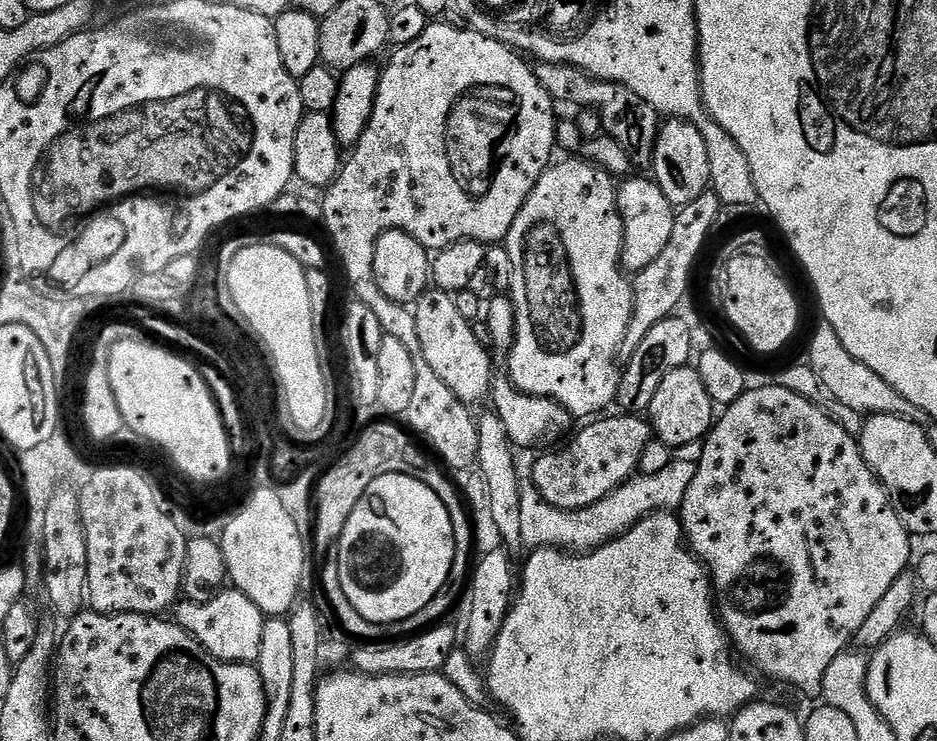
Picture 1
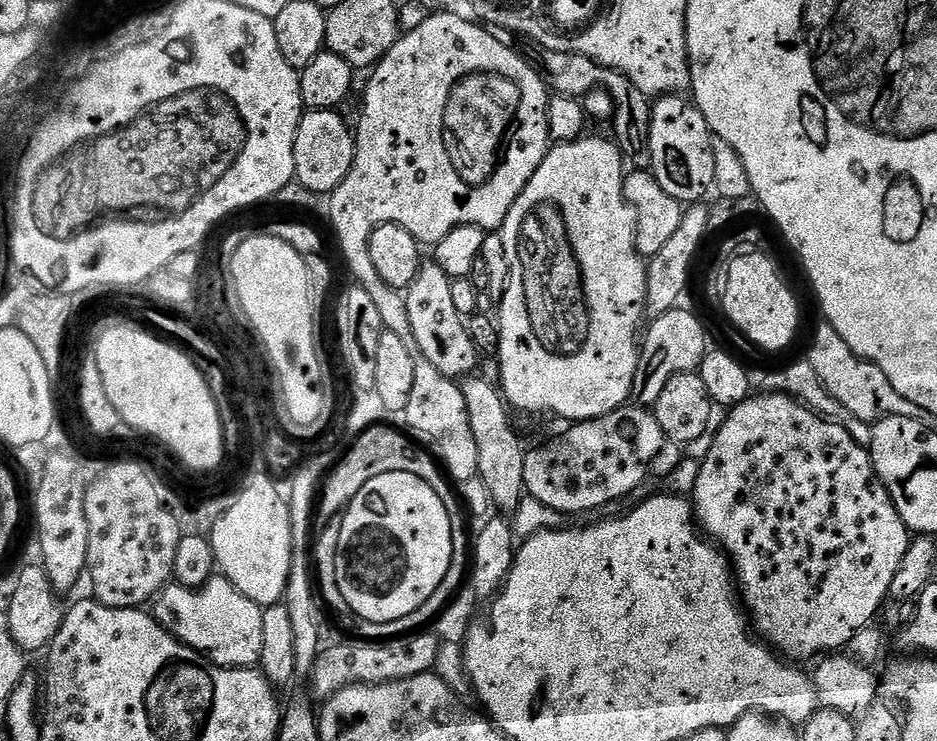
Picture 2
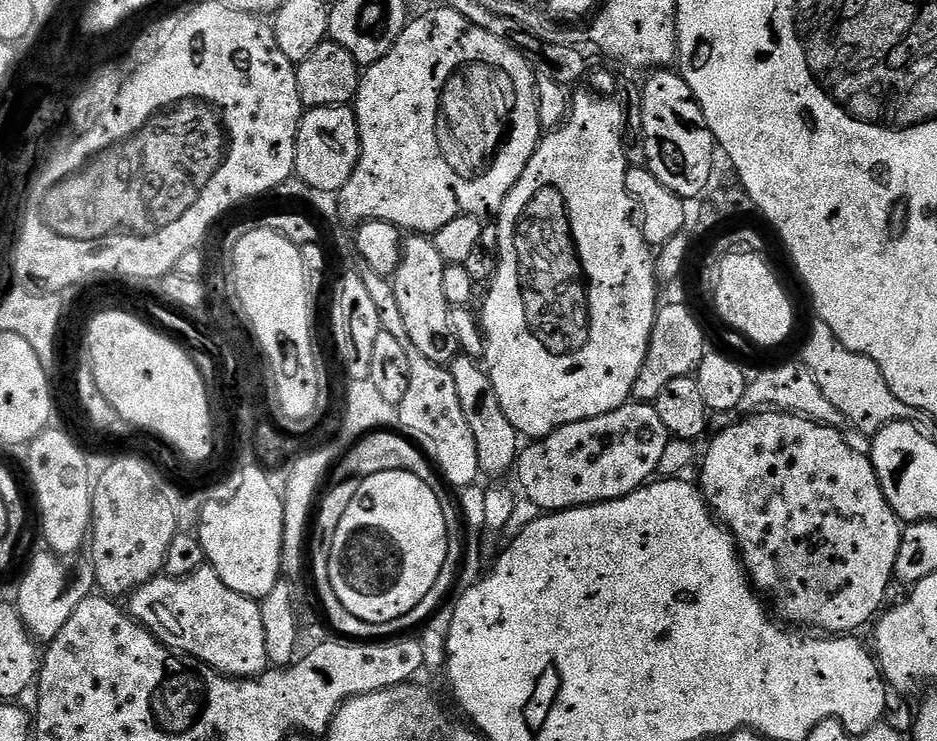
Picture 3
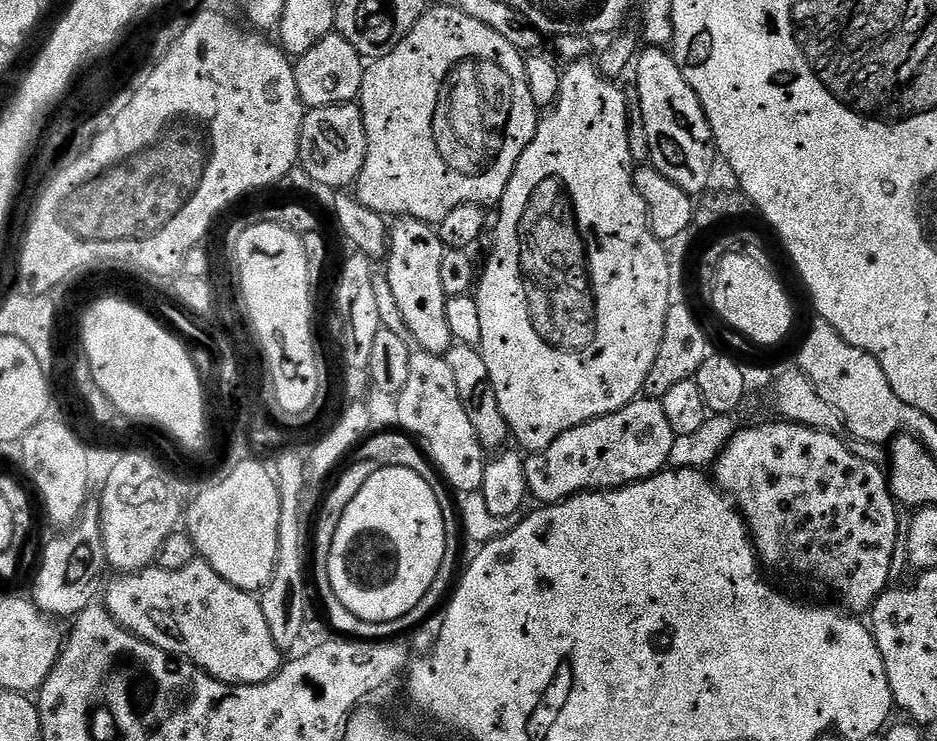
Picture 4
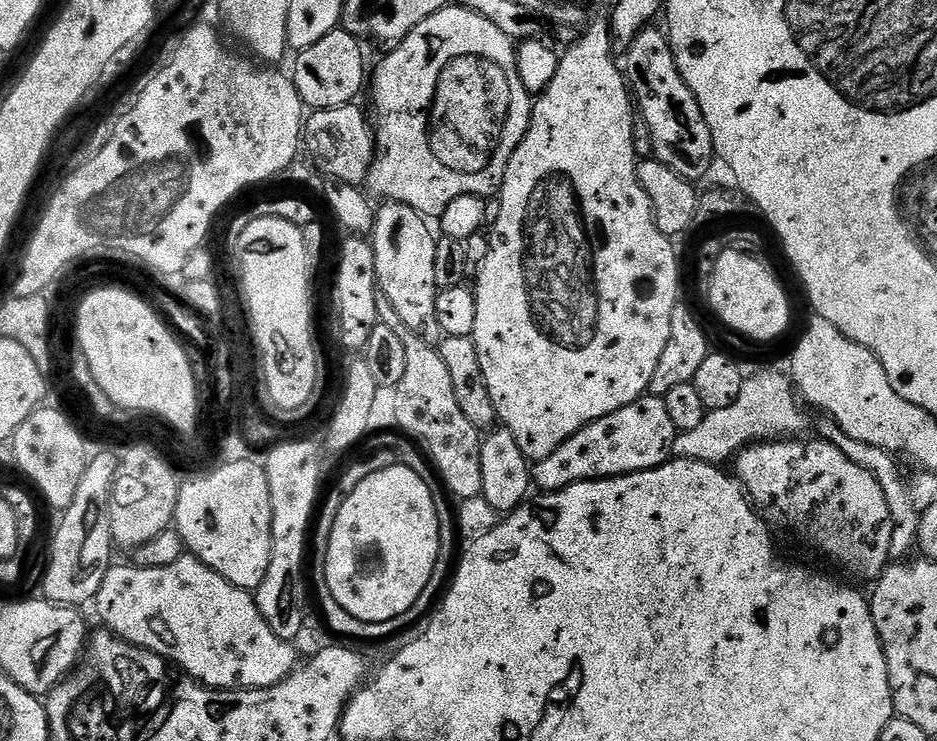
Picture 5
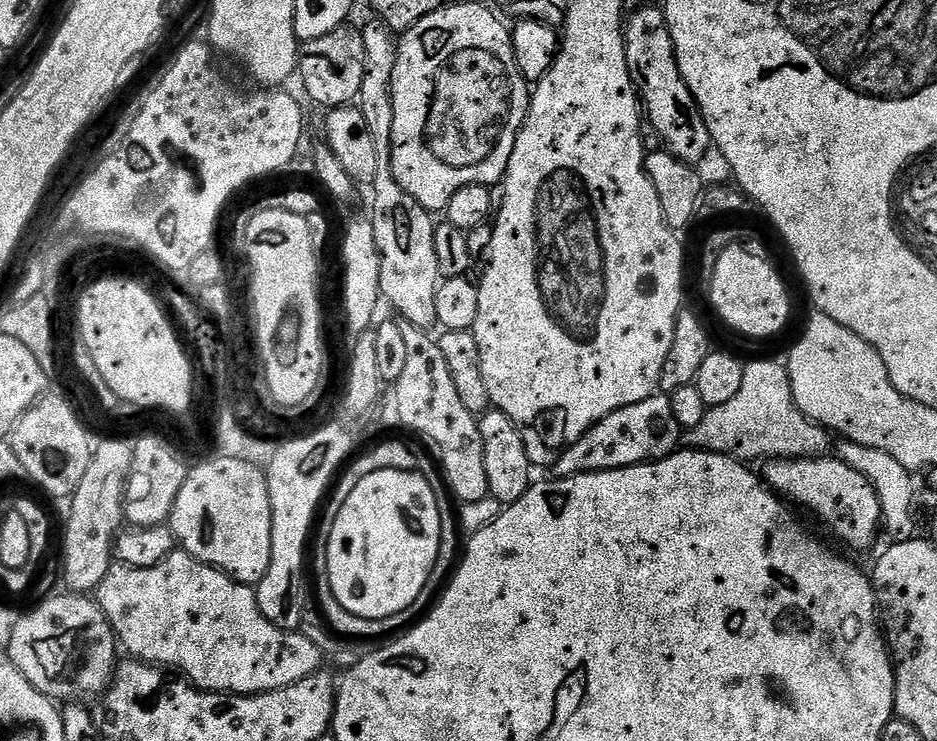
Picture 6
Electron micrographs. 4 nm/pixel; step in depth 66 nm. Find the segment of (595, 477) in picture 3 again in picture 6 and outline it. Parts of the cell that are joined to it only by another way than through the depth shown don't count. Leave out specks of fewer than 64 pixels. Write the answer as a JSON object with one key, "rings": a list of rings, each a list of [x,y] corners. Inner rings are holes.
{"rings":[[[653,394],[642,398],[642,402],[623,404],[618,410],[608,412],[594,426],[586,428],[567,448],[559,453],[556,460],[555,475],[559,478],[570,478],[583,472],[609,472],[615,468],[629,468],[635,464],[651,464],[654,460],[664,460],[677,451],[682,444],[682,430],[678,418],[674,418],[672,397],[668,394]]]}

